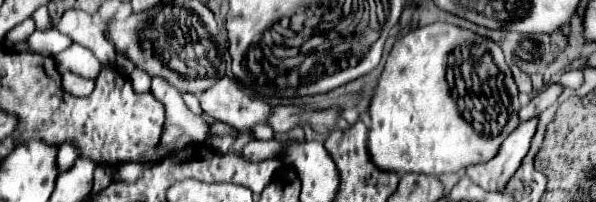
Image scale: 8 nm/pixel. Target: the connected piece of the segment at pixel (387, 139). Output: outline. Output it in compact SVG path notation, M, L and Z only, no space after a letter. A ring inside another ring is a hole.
M432 23L418 27L396 41L378 87L370 101L370 135L368 151L374 163L384 171L394 173L460 173L470 165L490 161L504 139L520 125L518 87L508 65L504 67L504 85L510 95L510 105L496 111L490 121L490 135L478 133L464 121L446 79L448 53L466 39L478 39L474 31L450 23Z

